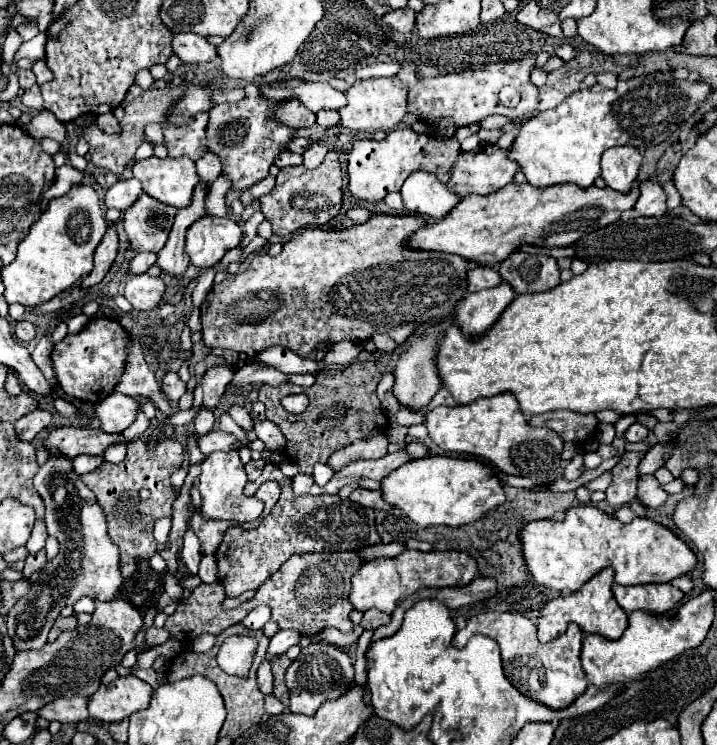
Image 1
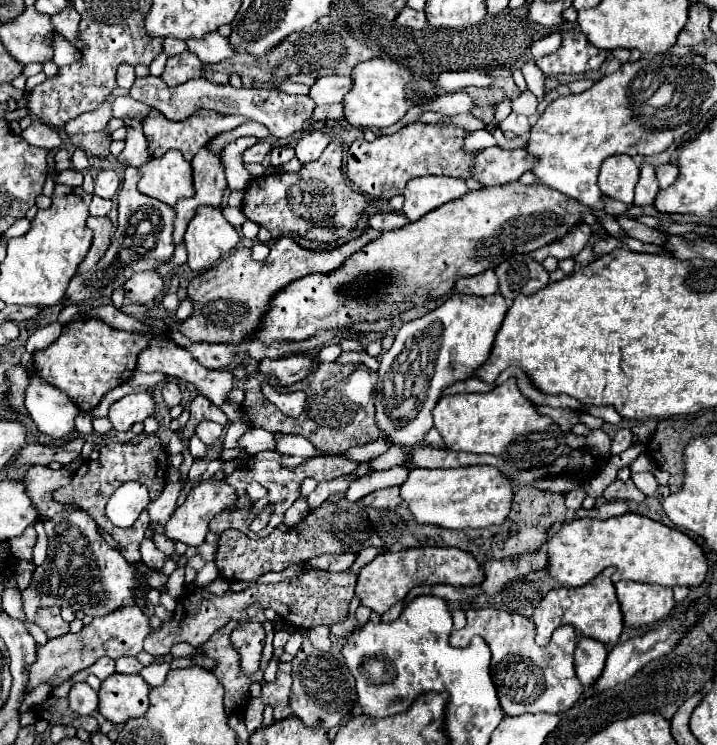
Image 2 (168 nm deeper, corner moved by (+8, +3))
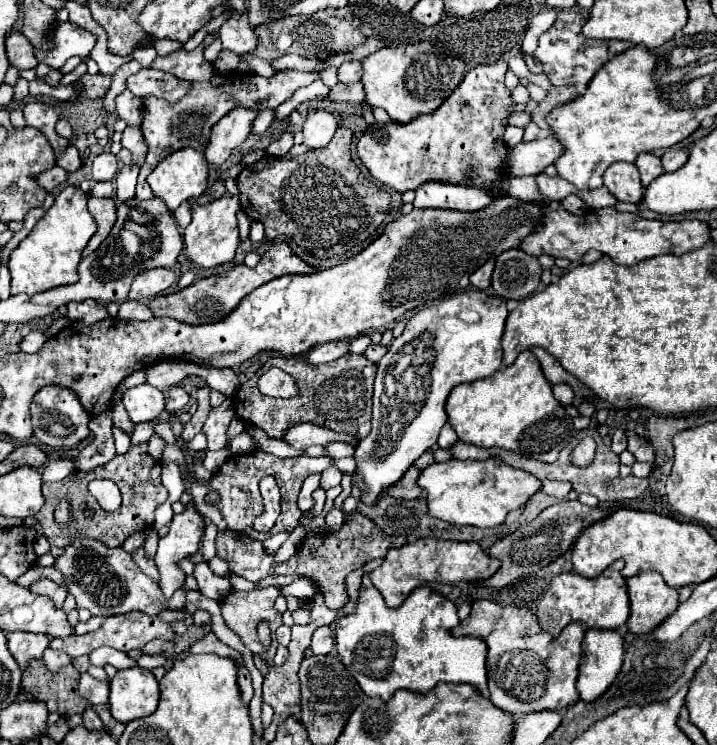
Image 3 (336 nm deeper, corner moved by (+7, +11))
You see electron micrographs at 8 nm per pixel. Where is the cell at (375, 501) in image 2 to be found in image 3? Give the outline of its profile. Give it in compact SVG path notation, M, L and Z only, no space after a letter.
M410 467L400 481L396 481L394 485L390 485L388 489L384 489L388 495L392 497L400 497L400 499L416 499L422 495L422 489L416 485L416 479L418 479L418 469L416 467Z

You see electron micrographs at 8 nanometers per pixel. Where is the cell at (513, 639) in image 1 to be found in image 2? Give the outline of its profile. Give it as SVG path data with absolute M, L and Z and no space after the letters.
M469 609L467 625L451 633L451 645L466 647L473 635L481 635L493 653L491 679L507 717L543 711L563 713L583 695L585 687L579 683L573 669L573 651L577 645L575 627L563 625L555 629L551 641L545 647L539 647L535 643L535 625L527 617L497 609Z

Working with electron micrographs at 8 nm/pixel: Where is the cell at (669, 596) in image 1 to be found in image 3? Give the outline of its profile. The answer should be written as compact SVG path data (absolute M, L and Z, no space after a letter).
M640 571L626 579L630 597L628 629L636 635L650 633L666 615L678 607L678 591L664 583L660 573Z

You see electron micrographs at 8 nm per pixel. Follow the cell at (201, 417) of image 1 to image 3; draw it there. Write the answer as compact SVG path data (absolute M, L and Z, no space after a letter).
M227 399L221 406L213 407L204 423L204 435L208 439L208 449L216 451L226 445L227 430L230 421L235 417L236 412L231 406L232 400Z

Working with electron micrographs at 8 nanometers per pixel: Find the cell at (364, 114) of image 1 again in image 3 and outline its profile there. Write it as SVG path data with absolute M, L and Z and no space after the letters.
M432 43L398 45L396 49L384 47L364 57L362 67L362 85L366 93L364 101L370 107L384 109L394 121L400 123L408 123L414 115L438 109L440 103L452 93L452 89L456 89L456 85L466 73L462 59Z

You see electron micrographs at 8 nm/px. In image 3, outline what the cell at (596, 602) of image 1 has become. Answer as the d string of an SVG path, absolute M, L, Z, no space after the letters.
M614 561L608 565L598 577L586 579L578 577L576 573L562 573L552 579L550 589L538 603L538 621L544 631L548 631L554 639L560 635L560 631L570 623L578 621L594 629L618 629L626 623L630 615L628 607L628 593L626 593L626 579L622 577L624 561Z

